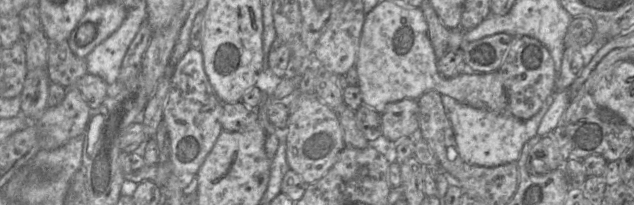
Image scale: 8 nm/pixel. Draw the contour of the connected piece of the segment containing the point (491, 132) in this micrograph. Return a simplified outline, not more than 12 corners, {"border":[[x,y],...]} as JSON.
{"border":[[441,97],[460,157],[516,163],[553,102],[528,120]]}

